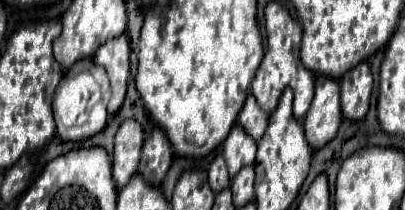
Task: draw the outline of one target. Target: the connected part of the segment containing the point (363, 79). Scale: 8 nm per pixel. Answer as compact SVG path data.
M360 62L344 78L340 78L342 112L348 120L362 120L370 108L372 96L372 72L366 62Z

